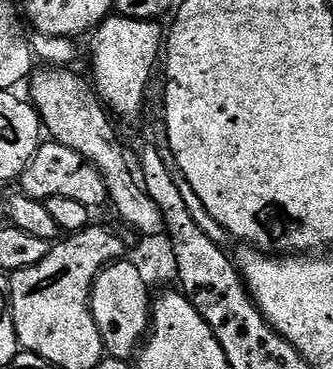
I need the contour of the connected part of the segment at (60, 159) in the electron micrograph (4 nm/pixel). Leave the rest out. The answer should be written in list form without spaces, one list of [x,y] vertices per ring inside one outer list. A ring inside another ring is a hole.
[[[47,139],[40,144],[33,159],[25,167],[22,177],[17,182],[18,188],[27,197],[47,202],[54,197],[61,199],[77,199],[85,208],[94,210],[95,205],[107,205],[107,182],[103,180],[98,167],[73,147],[65,147],[61,142]]]

